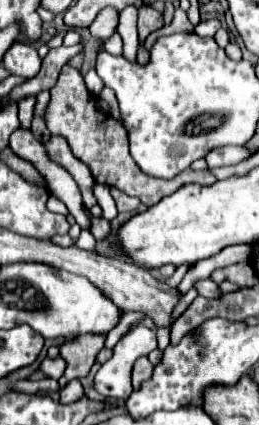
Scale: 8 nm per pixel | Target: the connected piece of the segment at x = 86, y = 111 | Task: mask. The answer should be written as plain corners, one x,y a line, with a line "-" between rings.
69,64
63,66
57,84
51,88
51,102
47,106
45,124
51,134
65,136
73,154
91,168
91,174
97,182
115,186
115,188
123,190
125,194
139,198
145,206
153,206
163,196
173,194
179,186
185,186
191,182
195,182
195,184
213,184
215,182
215,176
209,170
195,172
195,170
187,168
171,180
153,178
153,176
147,176
145,172
141,172
141,168
133,162
133,158
129,154
129,142
127,142
125,128
109,114
103,114
97,110
95,98
85,90
83,76
79,74
77,68
69,66

